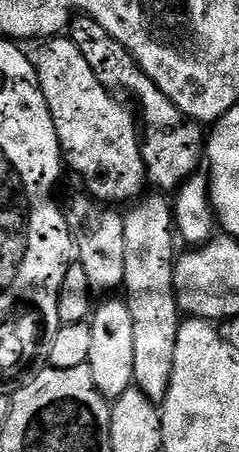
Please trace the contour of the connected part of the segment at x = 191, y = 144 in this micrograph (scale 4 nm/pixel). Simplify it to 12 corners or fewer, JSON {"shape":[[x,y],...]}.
{"shape":[[106,27],[70,39],[102,85],[140,100],[140,150],[153,190],[197,176],[206,133],[140,70]]}

